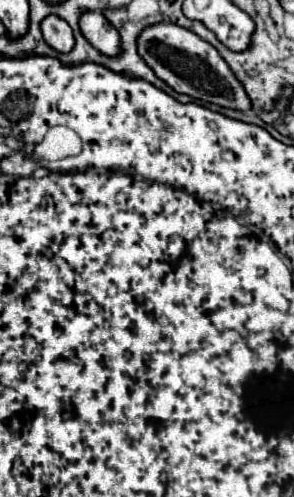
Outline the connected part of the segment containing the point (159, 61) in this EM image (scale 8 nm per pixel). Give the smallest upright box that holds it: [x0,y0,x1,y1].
[138,21,252,111]

